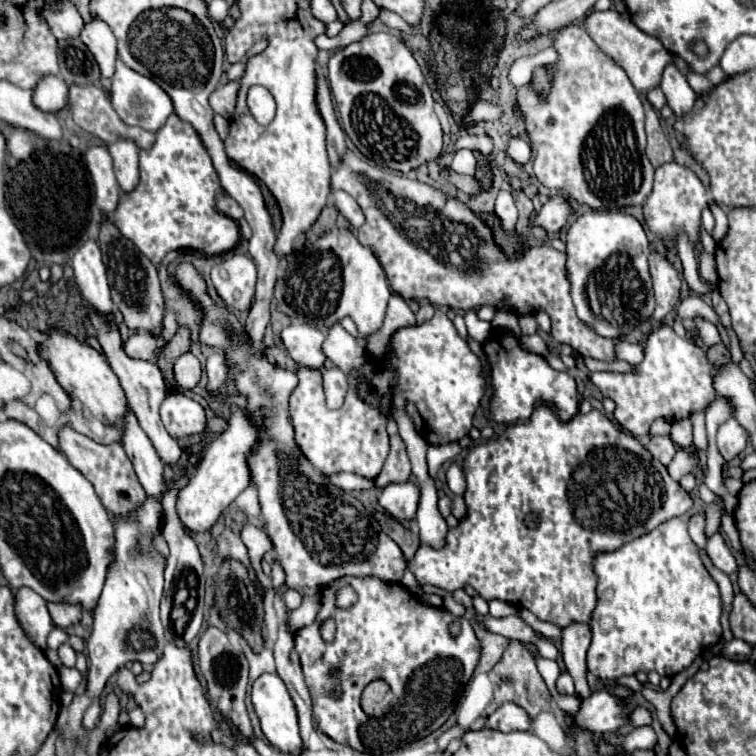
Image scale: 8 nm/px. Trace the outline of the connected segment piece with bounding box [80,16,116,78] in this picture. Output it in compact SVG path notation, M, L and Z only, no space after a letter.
M90 16L90 22L84 24L80 38L98 60L102 76L110 78L114 74L114 62L116 62L116 40L110 26L104 20Z

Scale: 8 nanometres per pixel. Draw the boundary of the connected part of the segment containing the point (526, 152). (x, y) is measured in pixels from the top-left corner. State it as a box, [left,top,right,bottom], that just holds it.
[508,138,530,164]

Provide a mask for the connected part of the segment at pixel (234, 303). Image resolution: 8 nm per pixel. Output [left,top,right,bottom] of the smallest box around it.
[212,254,256,310]

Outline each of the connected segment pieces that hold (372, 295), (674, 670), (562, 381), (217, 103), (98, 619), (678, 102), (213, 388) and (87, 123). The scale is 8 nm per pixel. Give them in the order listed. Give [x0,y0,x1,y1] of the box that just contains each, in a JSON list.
[[274,228,390,336],[588,518,722,680],[484,328,578,422],[210,82,238,118],[56,496,166,738],[660,64,696,116],[206,352,228,394],[68,86,154,148]]

